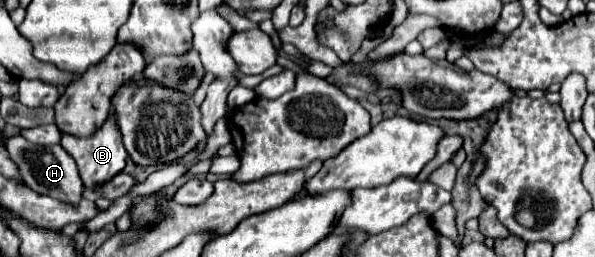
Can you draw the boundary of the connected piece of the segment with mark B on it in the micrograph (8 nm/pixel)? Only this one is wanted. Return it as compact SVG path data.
M113 115L105 121L105 125L91 137L79 139L73 135L63 135L61 139L61 147L75 159L77 167L79 167L79 175L85 183L85 187L97 187L103 185L107 181L111 181L117 173L121 173L125 169L125 161L127 161L127 151L121 143L121 133L117 133L117 123L113 121Z

